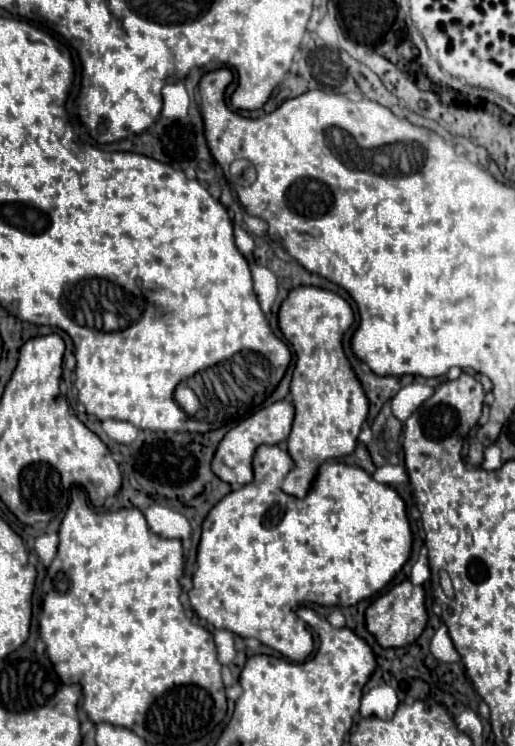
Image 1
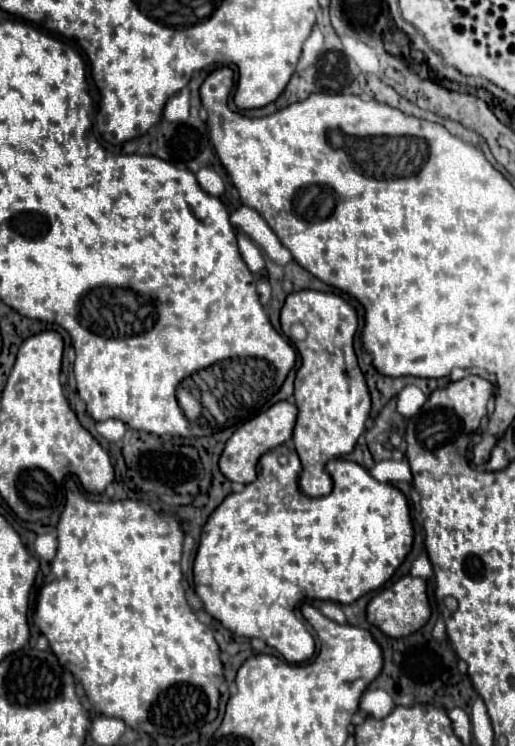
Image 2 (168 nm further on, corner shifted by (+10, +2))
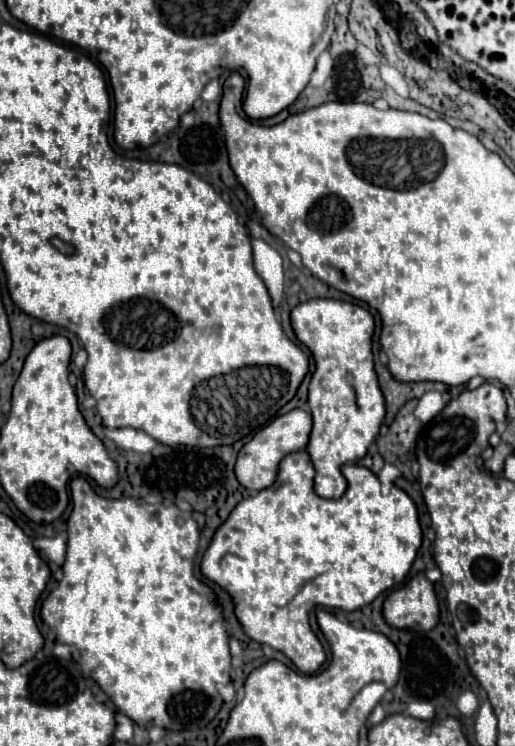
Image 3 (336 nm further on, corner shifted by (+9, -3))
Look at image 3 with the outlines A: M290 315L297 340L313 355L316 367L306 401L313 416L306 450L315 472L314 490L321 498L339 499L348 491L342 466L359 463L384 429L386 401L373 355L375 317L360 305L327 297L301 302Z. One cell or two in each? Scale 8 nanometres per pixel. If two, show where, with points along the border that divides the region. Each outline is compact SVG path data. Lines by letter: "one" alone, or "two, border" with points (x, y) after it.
A: one

